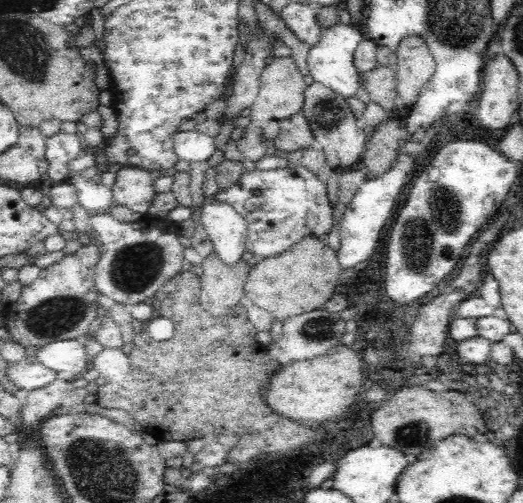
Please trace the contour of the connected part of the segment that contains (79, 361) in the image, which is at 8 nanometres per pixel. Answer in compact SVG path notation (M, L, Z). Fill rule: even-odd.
M82 339L55 341L39 347L36 356L43 366L57 372L62 380L73 381L90 367Z

